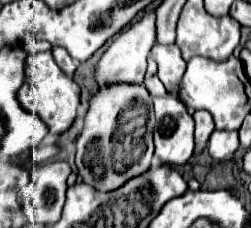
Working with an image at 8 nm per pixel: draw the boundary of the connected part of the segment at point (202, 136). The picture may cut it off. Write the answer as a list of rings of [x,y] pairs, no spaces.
[[[197,110],[193,114],[193,118],[195,118],[195,154],[197,154],[207,146],[209,134],[215,130],[215,126],[213,126],[213,118],[207,110]]]

